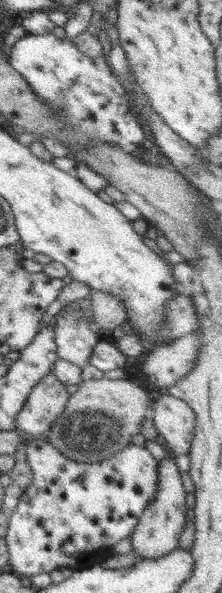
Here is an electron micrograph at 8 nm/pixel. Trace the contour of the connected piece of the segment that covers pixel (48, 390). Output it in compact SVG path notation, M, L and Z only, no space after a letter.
M48 373L26 399L21 413L16 415L16 430L28 437L44 437L50 425L67 405L70 394L55 375Z

